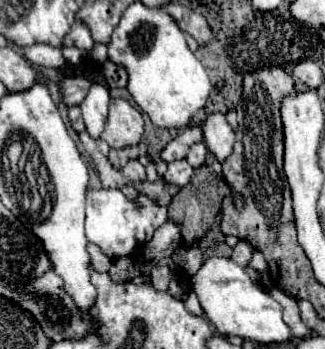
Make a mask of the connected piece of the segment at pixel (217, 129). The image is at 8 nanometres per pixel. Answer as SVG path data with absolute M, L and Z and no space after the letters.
M221 112L209 114L203 124L203 134L205 134L205 146L215 156L217 162L223 162L227 156L233 154L235 132L229 126L225 114Z

